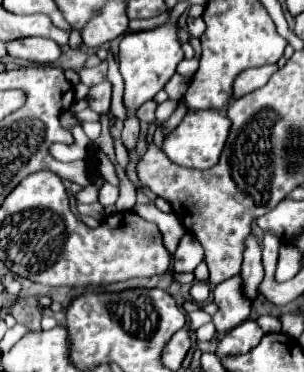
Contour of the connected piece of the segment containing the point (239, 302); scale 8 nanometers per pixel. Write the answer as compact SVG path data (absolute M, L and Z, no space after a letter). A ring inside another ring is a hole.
M241 274L217 284L213 288L213 302L219 306L219 310L213 314L213 324L219 334L225 334L227 330L247 320L251 312L251 302L243 292Z

